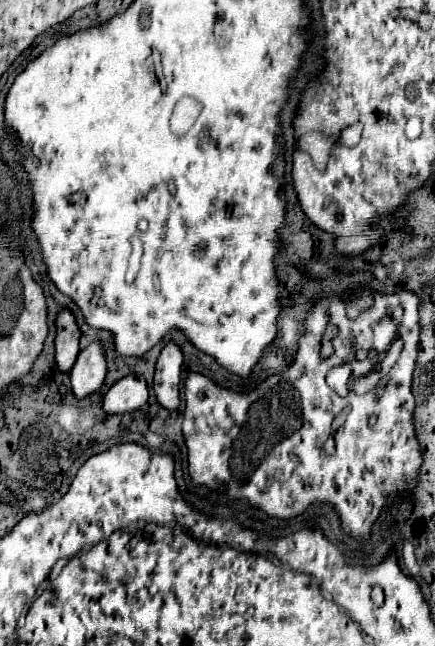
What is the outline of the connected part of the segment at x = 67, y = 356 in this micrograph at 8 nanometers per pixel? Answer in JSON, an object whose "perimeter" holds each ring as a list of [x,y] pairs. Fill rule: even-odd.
{"perimeter":[[[60,311],[56,319],[56,337],[54,337],[54,363],[60,373],[68,373],[78,355],[78,327],[70,311]]]}

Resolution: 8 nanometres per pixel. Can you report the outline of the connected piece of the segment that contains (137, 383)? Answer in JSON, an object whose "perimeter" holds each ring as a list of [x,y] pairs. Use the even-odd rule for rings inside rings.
{"perimeter":[[[128,375],[110,387],[110,391],[104,395],[102,409],[106,415],[126,415],[140,409],[146,403],[146,399],[146,381]]]}

